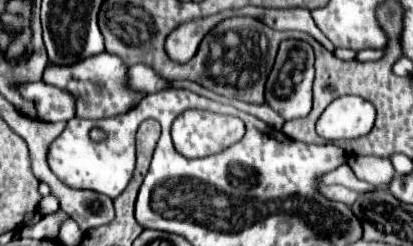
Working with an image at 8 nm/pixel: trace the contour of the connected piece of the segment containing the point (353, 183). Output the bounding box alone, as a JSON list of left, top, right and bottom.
[323,163,359,191]

